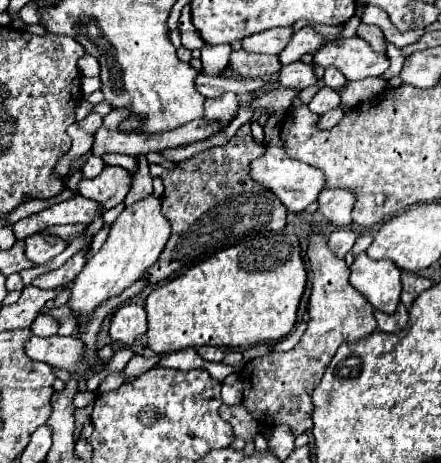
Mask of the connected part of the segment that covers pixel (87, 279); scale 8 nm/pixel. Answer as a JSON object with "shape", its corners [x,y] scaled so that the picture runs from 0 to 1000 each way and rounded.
{"shape":[[[333,423],[297,445],[288,445],[265,475],[252,484],[247,510],[229,540],[193,570],[184,592],[161,609],[156,652],[152,661],[175,687],[202,687],[215,665],[224,665],[238,648],[270,639],[283,622],[320,600],[320,592],[351,570],[374,523],[383,514],[383,479],[365,462],[365,436],[356,423]]]}

